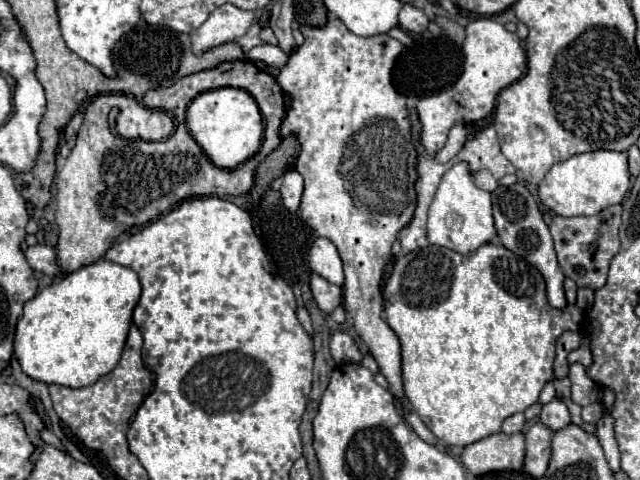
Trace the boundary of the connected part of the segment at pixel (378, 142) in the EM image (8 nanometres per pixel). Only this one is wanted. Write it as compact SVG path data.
M337 18L329 20L323 28L301 26L305 44L299 46L287 66L277 74L279 86L293 96L291 110L283 118L281 134L297 134L301 152L297 158L297 172L305 178L305 192L301 200L299 216L315 232L315 236L329 238L343 260L345 284L343 284L343 308L353 318L353 328L359 338L369 346L379 372L387 378L391 394L407 404L401 380L401 344L395 332L383 320L383 296L381 280L385 264L391 256L391 246L397 232L409 224L415 210L415 162L417 152L411 146L409 114L405 108L405 96L401 96L391 84L391 68L397 56L403 52L403 44L387 34L369 38L355 36Z

